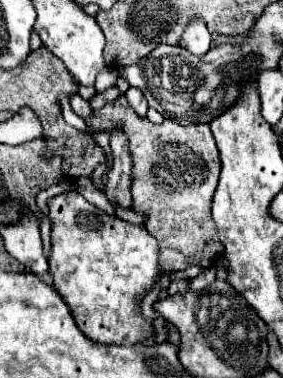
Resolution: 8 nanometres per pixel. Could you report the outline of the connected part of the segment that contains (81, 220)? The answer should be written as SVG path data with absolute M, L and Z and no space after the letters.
M77 190L63 192L49 200L49 218L51 218L51 252L49 272L53 274L53 286L69 306L75 324L79 330L101 344L121 344L133 346L147 338L147 328L151 322L141 316L141 308L135 300L139 292L151 290L157 278L157 240L147 232L145 226L133 226L125 220L111 218L103 210L89 204Z

